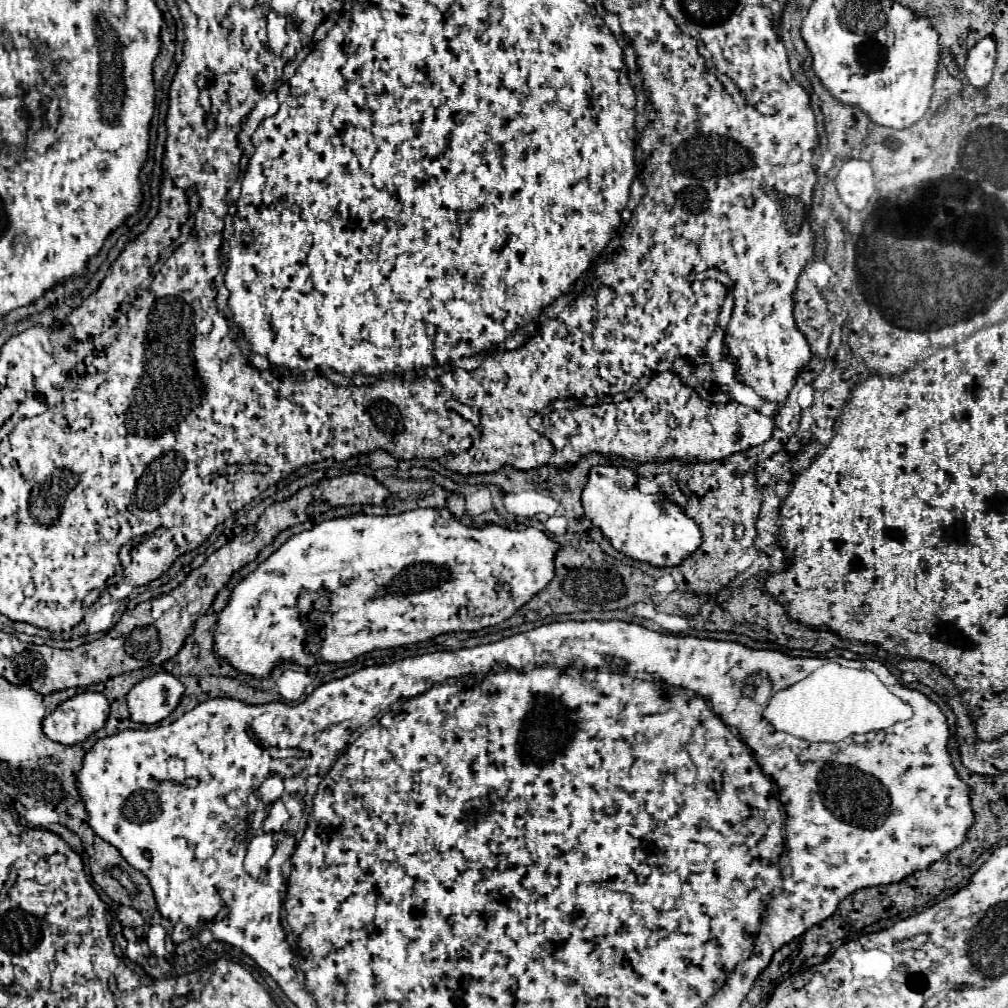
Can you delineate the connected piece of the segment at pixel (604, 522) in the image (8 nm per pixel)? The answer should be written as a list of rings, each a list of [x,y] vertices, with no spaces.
[[[593,465],[581,495],[583,509],[587,517],[601,527],[603,535],[611,539],[611,545],[627,557],[655,567],[677,565],[701,545],[701,531],[677,503],[665,497],[665,493],[643,495],[637,489],[637,479],[637,471],[629,467]]]

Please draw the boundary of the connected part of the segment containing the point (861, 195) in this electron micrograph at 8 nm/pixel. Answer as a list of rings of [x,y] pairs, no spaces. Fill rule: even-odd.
[[[863,159],[845,161],[839,175],[835,177],[835,185],[841,195],[841,201],[847,207],[855,211],[865,209],[875,191],[875,177],[871,165]]]

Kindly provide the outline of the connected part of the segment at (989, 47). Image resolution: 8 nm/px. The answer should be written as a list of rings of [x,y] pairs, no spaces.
[[[985,37],[967,55],[965,75],[969,83],[977,89],[983,89],[991,79],[993,63],[995,63],[995,41],[991,37]]]

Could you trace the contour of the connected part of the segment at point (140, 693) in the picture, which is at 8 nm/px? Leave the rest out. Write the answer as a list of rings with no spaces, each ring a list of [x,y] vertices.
[[[157,673],[139,681],[127,693],[129,719],[135,723],[153,725],[165,719],[179,703],[183,685],[169,673]]]

